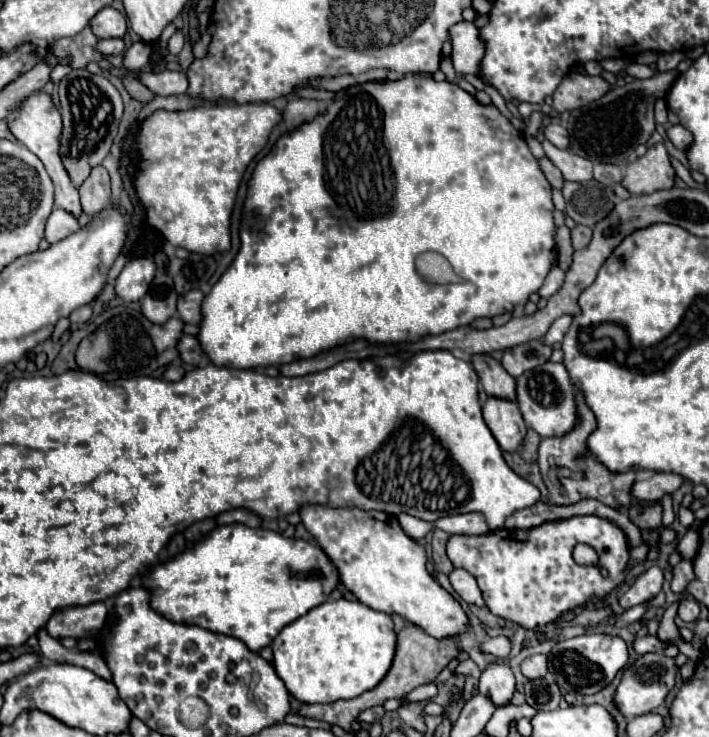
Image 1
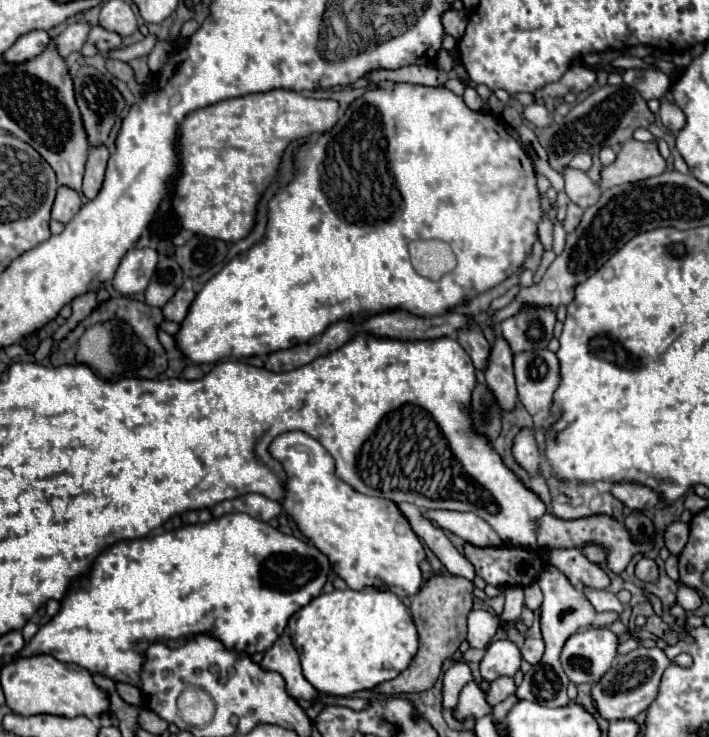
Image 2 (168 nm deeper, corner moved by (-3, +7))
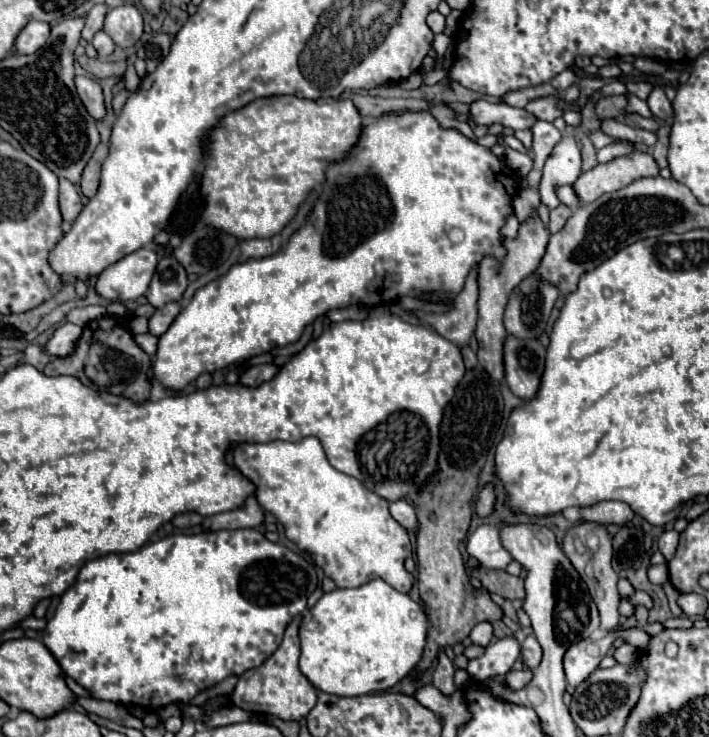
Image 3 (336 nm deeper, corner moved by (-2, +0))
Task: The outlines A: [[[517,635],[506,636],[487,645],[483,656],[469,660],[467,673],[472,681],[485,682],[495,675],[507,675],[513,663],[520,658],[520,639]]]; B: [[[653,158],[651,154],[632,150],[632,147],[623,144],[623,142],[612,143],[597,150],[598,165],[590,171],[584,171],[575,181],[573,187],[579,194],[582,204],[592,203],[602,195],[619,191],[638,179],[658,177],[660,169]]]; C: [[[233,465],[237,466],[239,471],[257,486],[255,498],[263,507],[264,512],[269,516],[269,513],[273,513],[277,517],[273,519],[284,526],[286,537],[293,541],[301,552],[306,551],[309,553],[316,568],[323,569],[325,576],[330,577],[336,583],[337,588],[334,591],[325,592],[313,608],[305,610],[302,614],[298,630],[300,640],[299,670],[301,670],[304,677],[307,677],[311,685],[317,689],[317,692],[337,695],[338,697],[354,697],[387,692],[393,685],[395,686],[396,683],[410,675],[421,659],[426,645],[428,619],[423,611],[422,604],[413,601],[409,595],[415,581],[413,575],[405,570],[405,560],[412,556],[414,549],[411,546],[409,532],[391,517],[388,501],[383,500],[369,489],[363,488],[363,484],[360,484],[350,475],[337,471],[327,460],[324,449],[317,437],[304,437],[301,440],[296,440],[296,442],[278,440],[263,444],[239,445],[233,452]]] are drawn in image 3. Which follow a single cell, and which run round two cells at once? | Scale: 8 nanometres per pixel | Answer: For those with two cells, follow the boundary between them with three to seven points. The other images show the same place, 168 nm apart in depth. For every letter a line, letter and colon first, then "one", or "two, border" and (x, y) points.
A: one
B: two, border (632, 151), (615, 158), (598, 164)
C: two, border (337, 588), (358, 586), (373, 578), (380, 577), (400, 592), (408, 594)

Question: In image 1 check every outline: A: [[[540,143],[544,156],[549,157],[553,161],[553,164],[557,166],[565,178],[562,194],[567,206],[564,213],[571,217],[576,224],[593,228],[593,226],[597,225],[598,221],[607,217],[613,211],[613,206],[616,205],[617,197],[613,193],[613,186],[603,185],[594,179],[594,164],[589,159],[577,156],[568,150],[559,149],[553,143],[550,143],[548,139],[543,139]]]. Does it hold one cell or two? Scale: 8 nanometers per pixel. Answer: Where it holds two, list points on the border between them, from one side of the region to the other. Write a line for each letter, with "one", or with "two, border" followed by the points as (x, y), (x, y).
A: two, border (593, 179), (590, 178), (583, 182), (565, 180)

